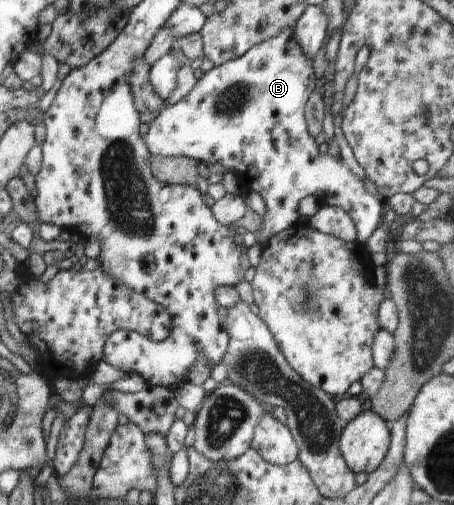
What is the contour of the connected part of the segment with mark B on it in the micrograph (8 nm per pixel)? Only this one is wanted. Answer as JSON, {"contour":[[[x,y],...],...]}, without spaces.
{"contour":[[[285,28],[285,30],[281,30],[277,36],[273,36],[273,38],[269,38],[269,40],[265,40],[264,42],[261,42],[261,44],[253,46],[251,50],[246,54],[243,54],[239,59],[231,60],[221,66],[215,66],[214,68],[211,68],[209,72],[205,72],[203,76],[197,80],[197,84],[193,86],[193,90],[191,90],[185,98],[179,100],[177,104],[168,105],[164,110],[159,112],[159,116],[157,116],[153,122],[148,124],[149,130],[143,137],[143,141],[145,142],[151,156],[188,157],[195,158],[195,160],[199,160],[199,162],[206,165],[214,165],[216,163],[222,164],[225,168],[229,168],[229,170],[235,174],[235,180],[238,181],[239,188],[242,189],[242,195],[251,192],[259,193],[259,196],[263,198],[263,201],[265,201],[265,204],[267,205],[266,212],[262,216],[263,225],[261,226],[261,230],[256,233],[257,243],[262,246],[266,245],[273,236],[280,234],[283,230],[287,230],[287,228],[291,228],[291,226],[298,221],[302,221],[298,209],[299,202],[310,195],[319,198],[321,202],[326,205],[341,208],[341,210],[347,213],[355,224],[356,240],[361,242],[361,244],[365,244],[365,242],[367,242],[372,236],[373,232],[382,224],[386,202],[378,195],[373,196],[367,192],[363,180],[357,178],[357,176],[352,173],[353,171],[344,163],[341,156],[335,158],[328,153],[320,153],[319,145],[317,145],[315,138],[309,134],[309,128],[306,124],[306,119],[304,118],[304,108],[307,106],[307,102],[311,97],[315,86],[316,78],[314,76],[314,69],[312,68],[312,60],[307,58],[307,56],[301,52],[301,48],[299,48],[299,44],[297,44],[294,38],[294,28]]]}

